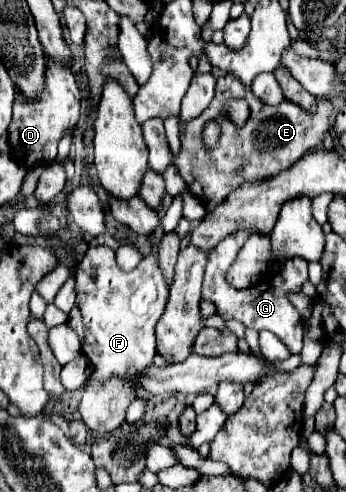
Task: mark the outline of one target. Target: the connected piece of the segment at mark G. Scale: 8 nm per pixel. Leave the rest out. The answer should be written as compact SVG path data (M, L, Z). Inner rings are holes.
M238 230L236 234L224 238L208 256L208 266L206 266L206 276L204 276L204 286L202 286L202 296L212 300L218 308L218 314L224 320L240 320L246 328L254 328L254 330L270 330L274 332L288 348L290 354L300 354L302 350L302 336L304 336L304 324L302 318L298 314L298 310L288 302L286 294L288 292L298 292L296 288L302 288L302 284L308 278L308 262L302 258L290 258L286 260L286 264L282 264L278 274L268 276L262 284L254 286L254 288L246 288L246 290L236 290L234 286L230 286L226 282L226 270L232 266L232 262L236 260L238 250L242 248L242 244L252 236L252 230Z

